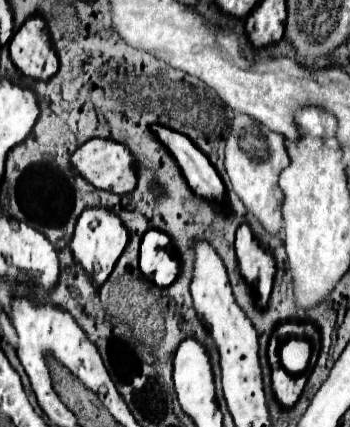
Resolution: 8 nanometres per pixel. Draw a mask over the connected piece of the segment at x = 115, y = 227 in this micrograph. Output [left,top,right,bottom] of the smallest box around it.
[70,208,126,288]

